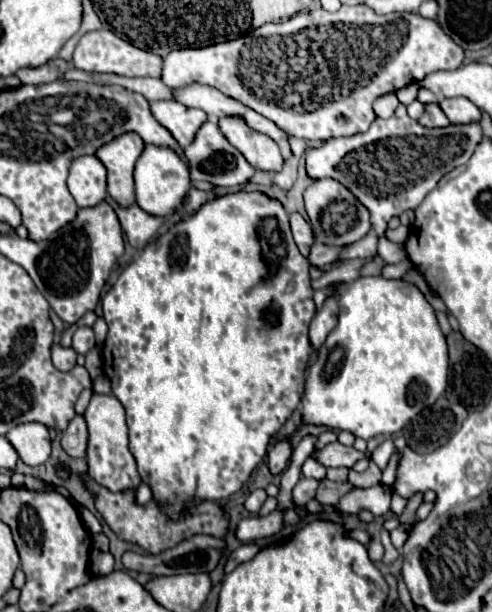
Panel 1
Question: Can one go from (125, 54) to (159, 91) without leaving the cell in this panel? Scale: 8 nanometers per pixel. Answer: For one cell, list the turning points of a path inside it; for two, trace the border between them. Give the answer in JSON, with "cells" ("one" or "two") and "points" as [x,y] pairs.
{"cells":"two","points":[[99,75],[101,73],[110,73],[117,74],[120,76],[127,76],[128,78],[148,77],[161,79]]}

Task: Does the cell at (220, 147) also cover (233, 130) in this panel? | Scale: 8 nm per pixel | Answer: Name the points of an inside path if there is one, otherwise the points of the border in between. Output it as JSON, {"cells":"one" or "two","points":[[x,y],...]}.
{"cells":"two","points":[[217,121],[222,134],[226,136],[228,142],[234,148],[237,148],[255,169]]}

